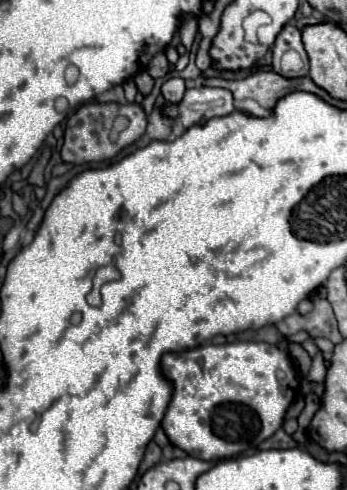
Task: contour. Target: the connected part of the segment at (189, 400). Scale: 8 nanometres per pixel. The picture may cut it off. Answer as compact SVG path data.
M235 340L222 345L208 343L180 353L166 353L162 357L162 369L164 375L174 383L174 395L162 419L162 429L176 447L184 449L190 457L200 457L202 461L226 459L244 453L274 435L282 425L286 409L290 407L298 389L296 369L292 367L288 351L264 341Z

